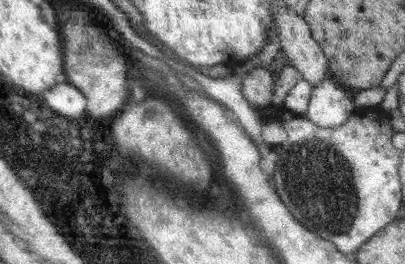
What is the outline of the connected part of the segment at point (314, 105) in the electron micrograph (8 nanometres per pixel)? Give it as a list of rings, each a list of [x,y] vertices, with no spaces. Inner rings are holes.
[[[335,79],[323,80],[312,86],[312,97],[306,117],[322,128],[342,126],[356,112],[354,102],[347,91]]]

